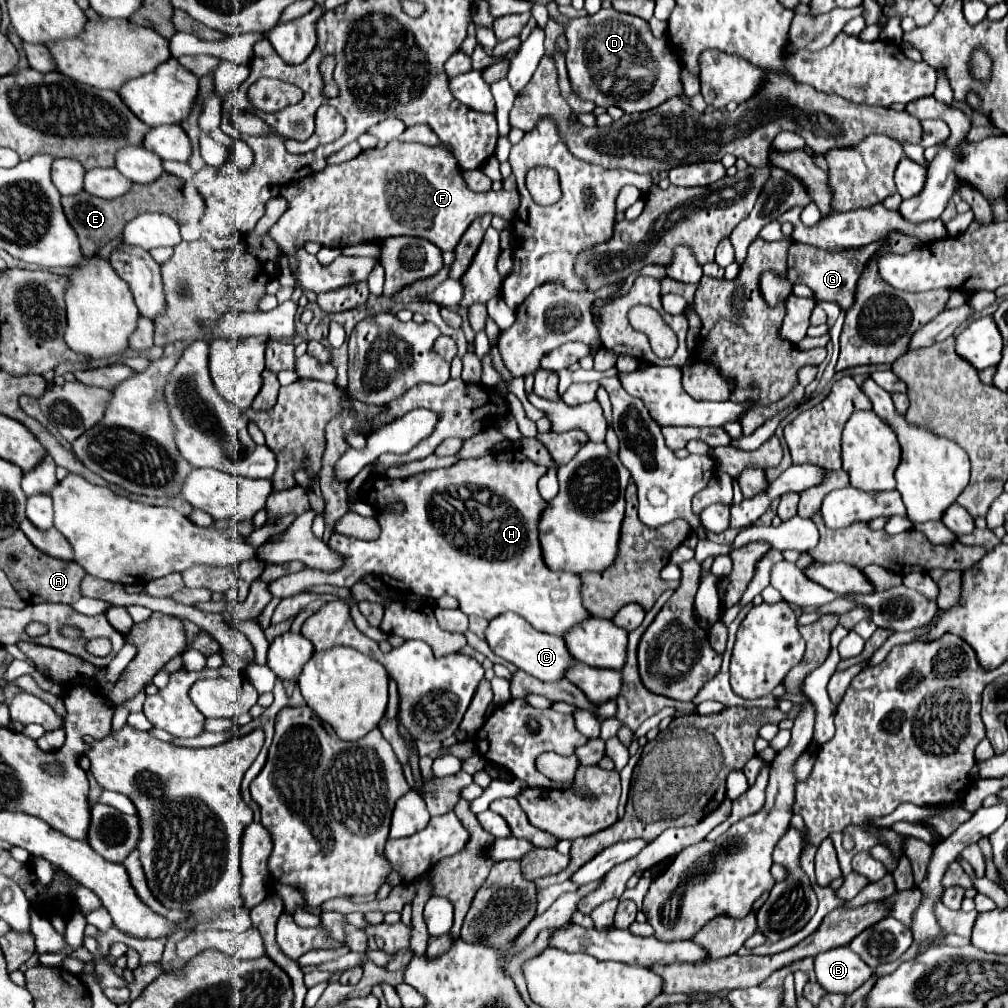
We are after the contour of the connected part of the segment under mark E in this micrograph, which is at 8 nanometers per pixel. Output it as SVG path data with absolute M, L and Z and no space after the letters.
M162 175L158 179L158 183L150 183L150 185L132 185L132 191L128 191L128 195L122 195L118 199L100 199L94 195L88 195L86 191L82 191L80 195L74 197L62 197L62 205L64 205L64 213L70 221L70 225L74 227L74 231L80 237L80 245L82 245L82 253L86 257L94 257L110 239L122 235L124 225L128 221L132 221L142 209L144 213L164 213L168 217L172 217L178 225L190 221L190 205L182 193L184 189L184 181L174 177L174 175Z

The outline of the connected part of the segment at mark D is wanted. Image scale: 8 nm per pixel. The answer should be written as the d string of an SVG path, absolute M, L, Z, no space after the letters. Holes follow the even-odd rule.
M600 9L596 15L568 19L566 37L568 77L572 91L584 101L602 107L616 105L624 113L638 113L658 107L670 97L684 95L680 63L676 51L672 51L672 43L666 37L656 39L648 23L640 17L616 9ZM652 71L656 71L654 83Z

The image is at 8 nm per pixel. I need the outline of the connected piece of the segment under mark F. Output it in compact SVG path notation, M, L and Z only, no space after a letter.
M392 141L380 151L362 151L352 161L282 185L280 195L288 199L288 211L268 231L278 249L292 255L306 241L342 249L360 241L380 243L380 239L412 235L428 239L442 251L454 251L476 217L484 213L502 215L504 219L516 217L520 205L518 191L470 191L456 161L440 147Z

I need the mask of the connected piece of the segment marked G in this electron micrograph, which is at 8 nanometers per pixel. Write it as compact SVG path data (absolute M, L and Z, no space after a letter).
M792 243L788 249L788 281L792 285L808 285L818 301L832 301L838 303L842 309L848 309L852 305L852 295L856 281L864 269L864 263L870 259L870 255L878 249L878 243L860 247L856 251L840 251L840 253L826 253L818 247L806 247L802 243Z

